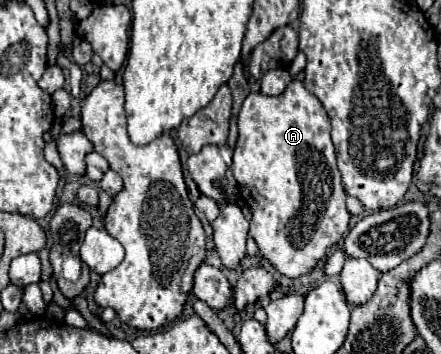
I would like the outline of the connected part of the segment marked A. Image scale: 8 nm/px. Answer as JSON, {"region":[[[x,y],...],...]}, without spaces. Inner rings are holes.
{"region":[[[292,80],[286,90],[280,94],[280,96],[266,96],[262,92],[252,92],[244,104],[242,104],[242,110],[238,114],[238,142],[236,142],[236,148],[234,148],[234,156],[232,156],[232,172],[234,172],[234,178],[238,180],[238,188],[240,188],[240,196],[244,198],[246,206],[252,210],[252,220],[250,220],[250,236],[254,238],[254,242],[258,244],[260,248],[260,254],[286,278],[300,278],[308,272],[312,272],[324,258],[326,258],[326,252],[336,246],[342,236],[348,232],[348,224],[350,224],[350,212],[346,210],[346,192],[342,188],[342,182],[340,182],[340,172],[338,172],[338,166],[336,166],[336,156],[334,156],[334,146],[332,146],[332,140],[330,140],[330,120],[328,120],[328,114],[326,114],[326,108],[322,106],[322,102],[304,88],[304,84],[300,80]]]}

